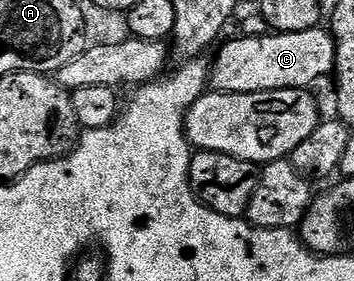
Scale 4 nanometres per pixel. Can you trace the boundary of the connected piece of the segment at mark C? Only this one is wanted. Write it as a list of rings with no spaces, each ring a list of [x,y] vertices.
[[[317,26],[301,32],[272,32],[268,36],[244,36],[219,45],[220,53],[210,67],[210,84],[217,92],[273,92],[287,88],[311,89],[315,80],[331,73],[336,66],[336,41],[331,31]]]

